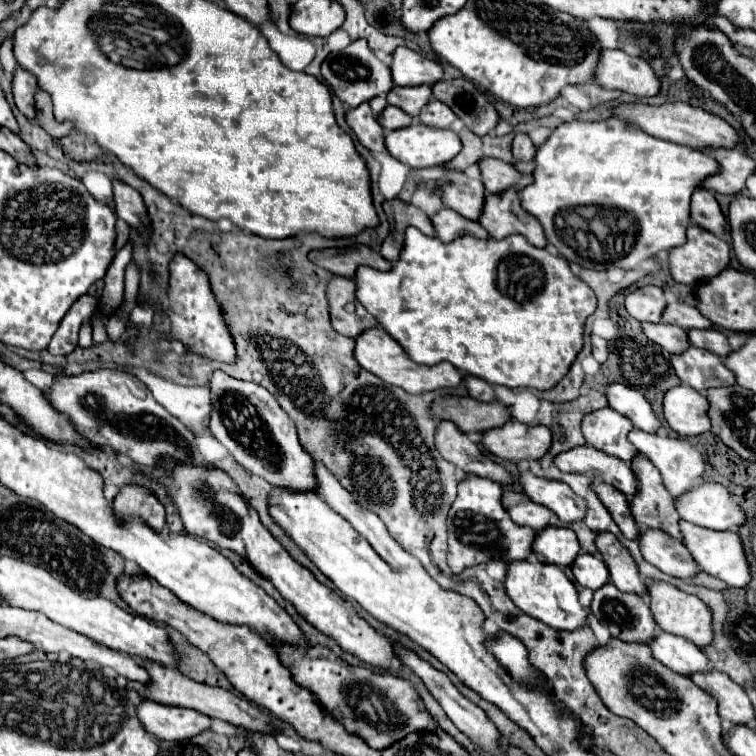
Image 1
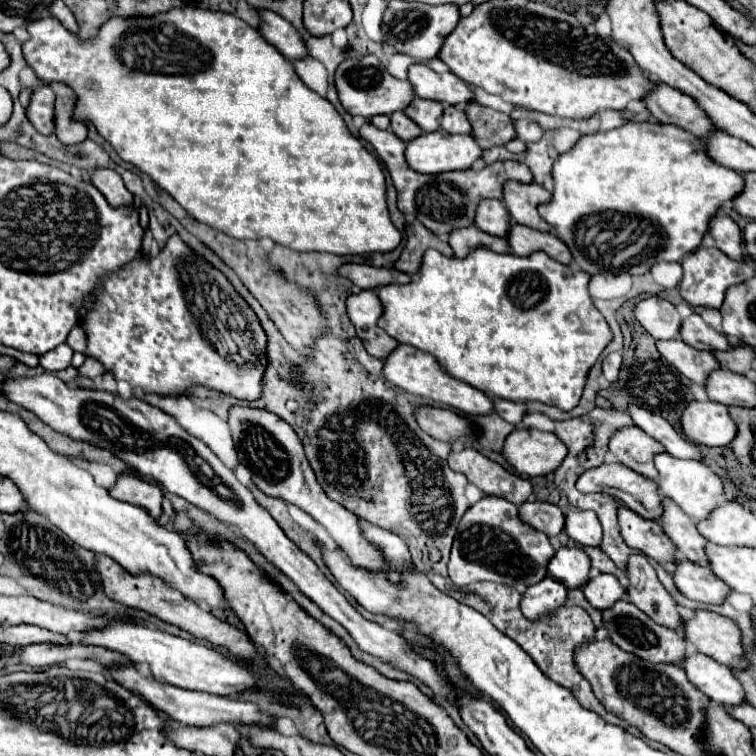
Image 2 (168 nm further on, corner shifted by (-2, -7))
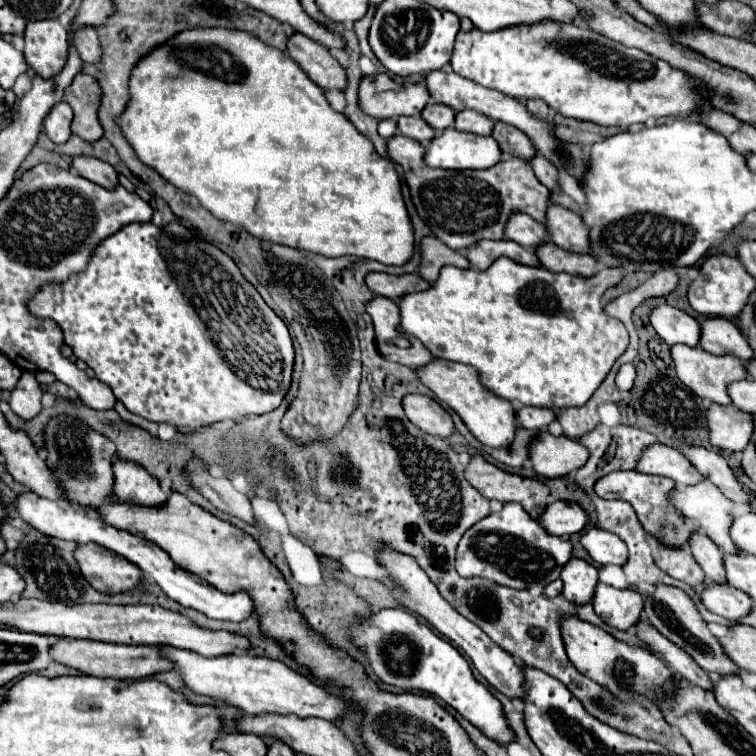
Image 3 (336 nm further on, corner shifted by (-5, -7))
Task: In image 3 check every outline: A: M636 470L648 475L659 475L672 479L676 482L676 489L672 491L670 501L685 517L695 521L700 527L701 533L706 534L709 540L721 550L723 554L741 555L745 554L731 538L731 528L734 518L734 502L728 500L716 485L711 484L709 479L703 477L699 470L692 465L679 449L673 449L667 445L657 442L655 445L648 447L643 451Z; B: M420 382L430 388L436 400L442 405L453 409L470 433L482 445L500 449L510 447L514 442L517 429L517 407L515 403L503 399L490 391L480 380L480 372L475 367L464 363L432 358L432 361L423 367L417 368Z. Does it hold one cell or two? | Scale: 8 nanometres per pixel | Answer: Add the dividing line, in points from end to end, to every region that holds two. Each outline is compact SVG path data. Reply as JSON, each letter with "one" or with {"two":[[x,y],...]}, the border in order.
{"A":{"two":[[705,478],[696,484],[680,484],[677,486]]},"B":"one"}

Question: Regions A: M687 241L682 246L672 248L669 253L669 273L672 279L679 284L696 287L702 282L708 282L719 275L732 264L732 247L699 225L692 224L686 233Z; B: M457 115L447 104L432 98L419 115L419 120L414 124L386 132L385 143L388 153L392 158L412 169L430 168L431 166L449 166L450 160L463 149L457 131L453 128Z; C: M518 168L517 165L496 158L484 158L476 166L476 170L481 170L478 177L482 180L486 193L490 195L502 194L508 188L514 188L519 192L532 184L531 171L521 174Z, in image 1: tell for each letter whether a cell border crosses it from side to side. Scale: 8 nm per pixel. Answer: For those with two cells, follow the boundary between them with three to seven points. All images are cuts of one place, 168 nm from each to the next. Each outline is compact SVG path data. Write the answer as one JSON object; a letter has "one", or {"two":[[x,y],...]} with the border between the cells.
{"A":"one","B":{"two":[[418,120],[426,125],[452,128]]},"C":"one"}

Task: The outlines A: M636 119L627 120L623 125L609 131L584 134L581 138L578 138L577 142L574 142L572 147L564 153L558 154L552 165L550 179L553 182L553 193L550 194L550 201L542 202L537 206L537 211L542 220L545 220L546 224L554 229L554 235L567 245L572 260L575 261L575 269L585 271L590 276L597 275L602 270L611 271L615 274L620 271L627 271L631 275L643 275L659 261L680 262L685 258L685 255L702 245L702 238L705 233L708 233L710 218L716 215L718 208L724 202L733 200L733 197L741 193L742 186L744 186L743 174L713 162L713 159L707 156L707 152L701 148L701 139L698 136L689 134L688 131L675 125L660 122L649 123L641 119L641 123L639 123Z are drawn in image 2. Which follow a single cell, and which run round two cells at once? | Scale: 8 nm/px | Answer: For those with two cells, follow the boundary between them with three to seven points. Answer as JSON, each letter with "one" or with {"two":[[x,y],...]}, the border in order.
{"A":"one"}

